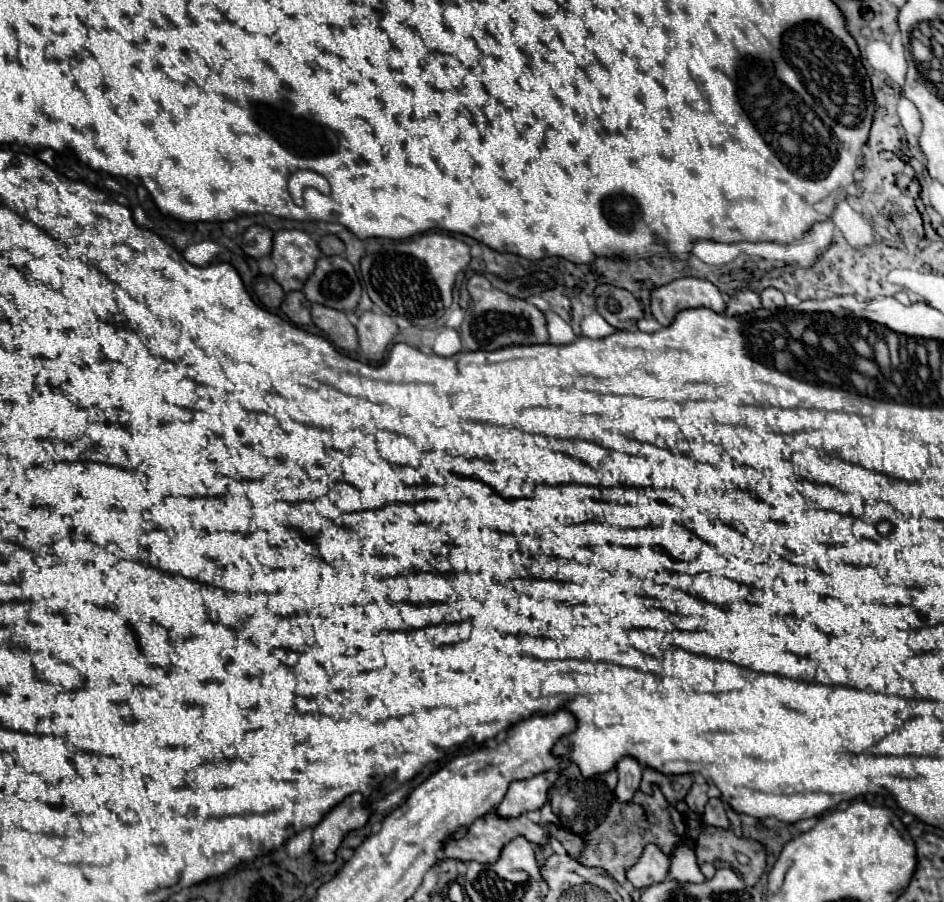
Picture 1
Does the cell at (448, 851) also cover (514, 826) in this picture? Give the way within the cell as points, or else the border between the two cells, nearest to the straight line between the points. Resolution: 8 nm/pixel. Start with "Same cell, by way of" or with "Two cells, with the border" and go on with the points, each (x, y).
Same cell, by way of (482, 843)

